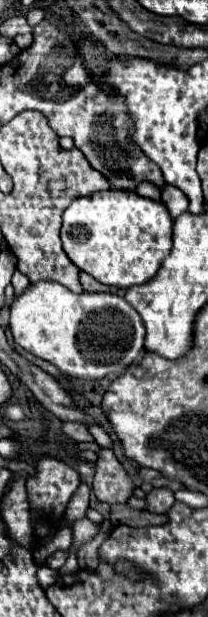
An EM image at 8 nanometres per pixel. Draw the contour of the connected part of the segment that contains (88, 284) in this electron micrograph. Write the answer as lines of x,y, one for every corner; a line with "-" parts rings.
81,272
81,284
83,284
85,292
111,292
111,294
119,294
119,292
121,292
121,290
117,290
117,288
109,288
109,286
99,284
95,278
91,278
91,276
85,274
85,272

